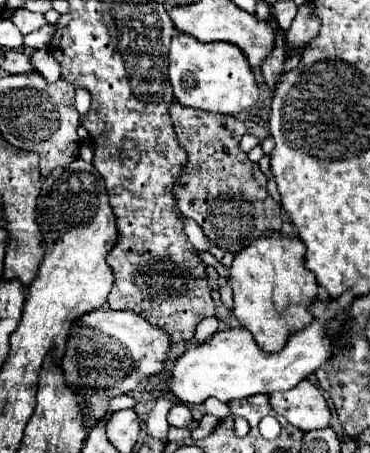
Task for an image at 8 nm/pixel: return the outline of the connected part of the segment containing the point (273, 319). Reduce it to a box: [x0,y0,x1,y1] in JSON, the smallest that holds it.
[229,234,319,352]

